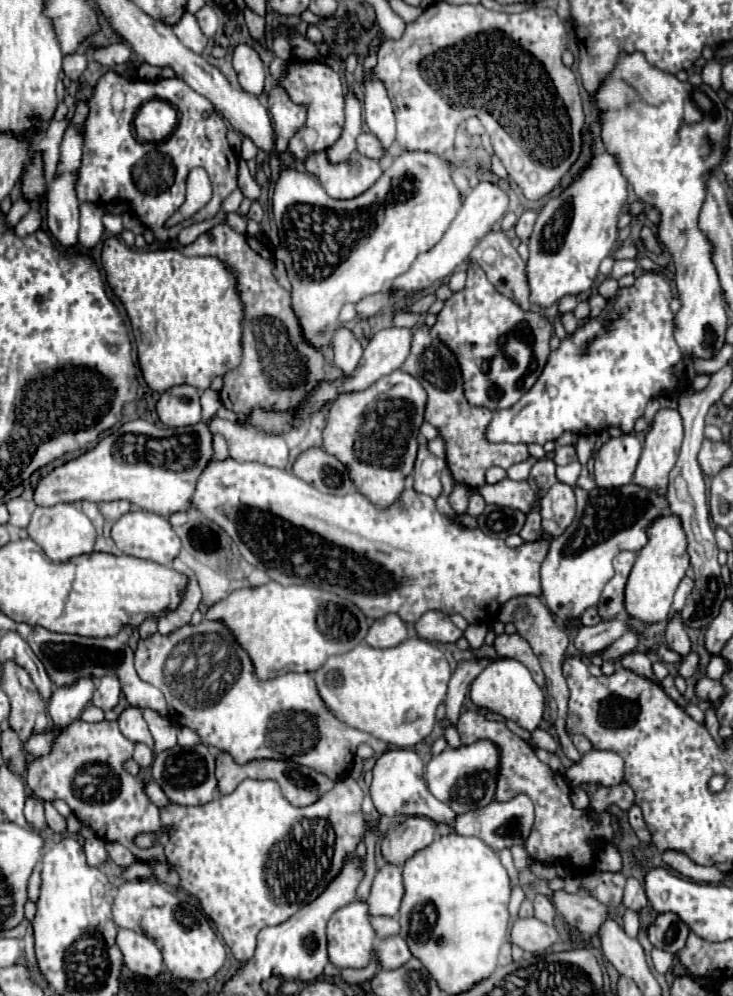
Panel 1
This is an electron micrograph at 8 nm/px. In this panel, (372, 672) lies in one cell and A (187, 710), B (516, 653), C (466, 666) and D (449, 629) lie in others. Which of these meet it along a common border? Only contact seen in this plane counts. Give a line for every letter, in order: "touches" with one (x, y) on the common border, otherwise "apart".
A: touches (340, 719)
B: apart
C: touches (448, 683)
D: touches (426, 639)

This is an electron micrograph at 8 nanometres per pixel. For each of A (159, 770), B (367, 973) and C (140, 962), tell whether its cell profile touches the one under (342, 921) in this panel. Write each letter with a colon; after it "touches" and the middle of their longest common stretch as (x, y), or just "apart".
A: apart
B: touches (359, 967)
C: apart

